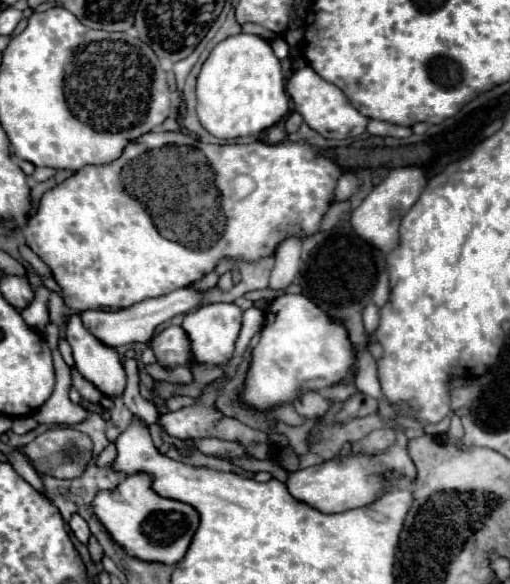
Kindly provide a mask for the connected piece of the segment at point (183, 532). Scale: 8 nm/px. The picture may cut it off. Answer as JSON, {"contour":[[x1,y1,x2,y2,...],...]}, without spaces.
{"contour":[[146,474,126,476,114,490,100,490,92,500,92,512,110,538,118,546,124,546,132,558,144,558,144,562,164,562,170,566,184,558,198,528,198,512,184,502,158,496,150,486,150,476]]}

